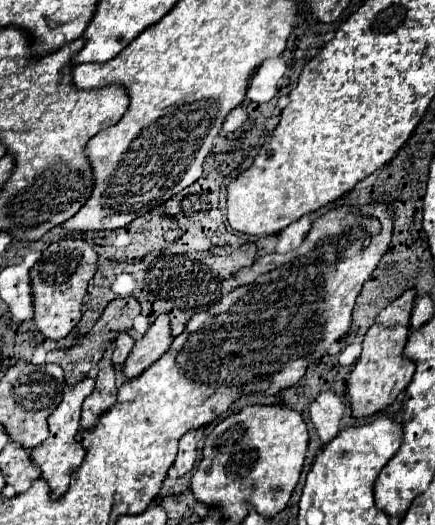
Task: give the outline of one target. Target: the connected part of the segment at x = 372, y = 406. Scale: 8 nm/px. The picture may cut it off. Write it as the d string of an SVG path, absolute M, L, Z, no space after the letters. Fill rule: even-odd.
M414 288L406 290L378 314L376 322L366 332L362 342L362 354L354 370L350 372L350 378L346 380L346 388L350 388L348 398L354 416L370 416L374 412L384 410L388 404L396 400L400 390L404 390L410 384L416 364L404 356L404 348L410 334L410 316L414 308L414 298L416 290Z

